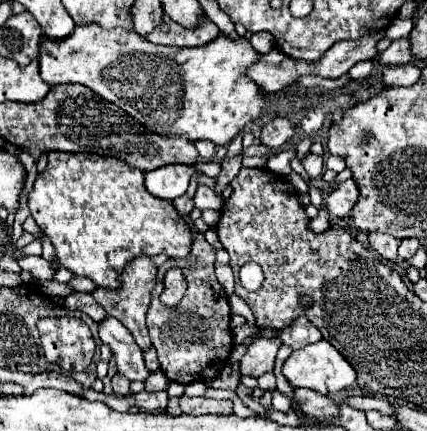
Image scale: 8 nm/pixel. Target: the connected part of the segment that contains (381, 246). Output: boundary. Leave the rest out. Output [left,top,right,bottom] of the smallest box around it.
[369,233,399,261]

